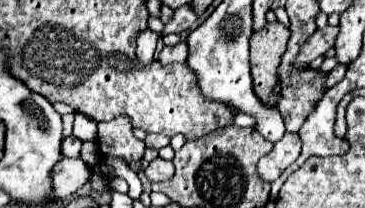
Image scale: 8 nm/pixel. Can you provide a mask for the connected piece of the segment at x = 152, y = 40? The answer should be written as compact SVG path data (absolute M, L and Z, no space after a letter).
M149 28L137 36L137 58L141 60L141 64L153 62L153 52L155 52L157 40L159 40L159 34Z

